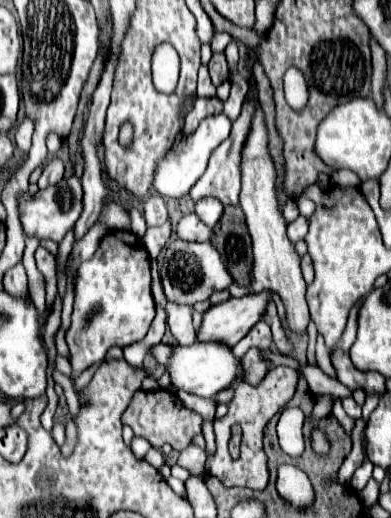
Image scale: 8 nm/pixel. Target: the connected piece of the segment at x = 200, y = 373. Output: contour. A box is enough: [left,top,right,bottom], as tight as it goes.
[165,342,241,398]

